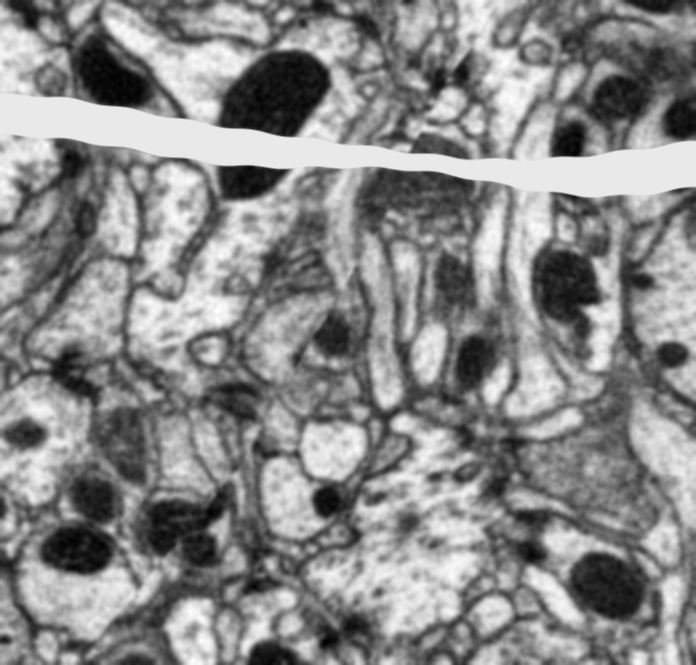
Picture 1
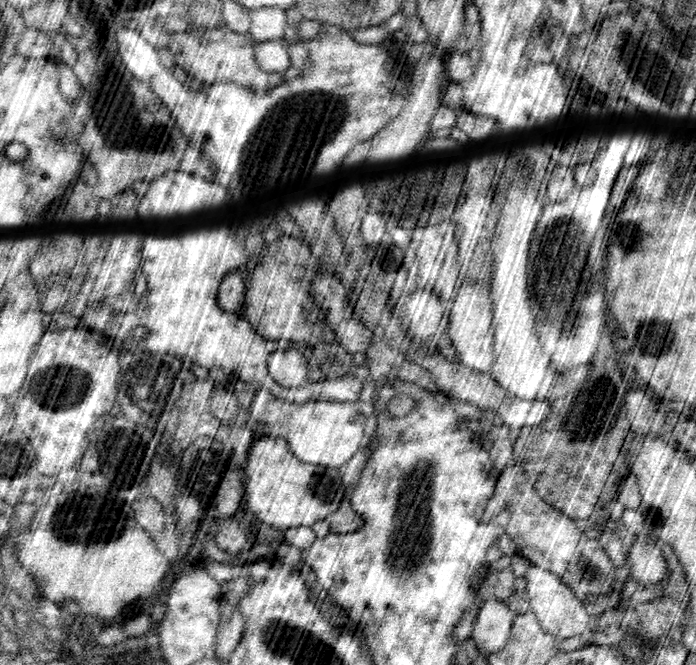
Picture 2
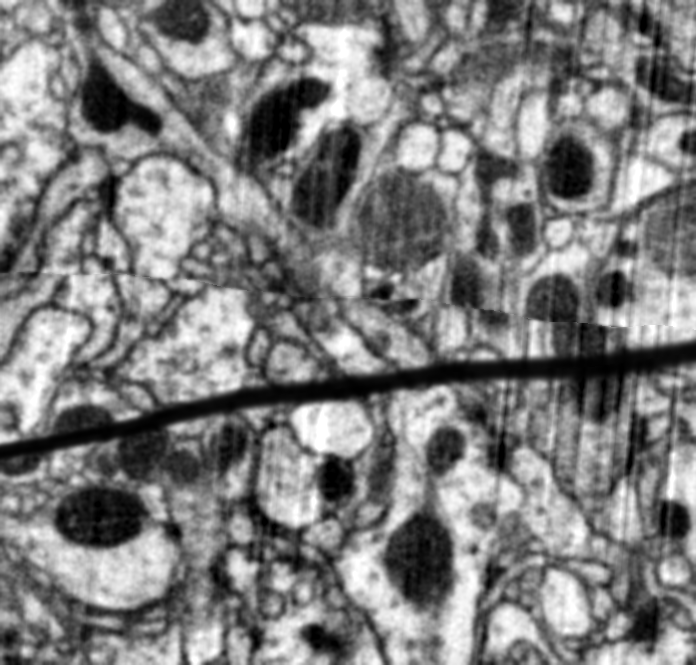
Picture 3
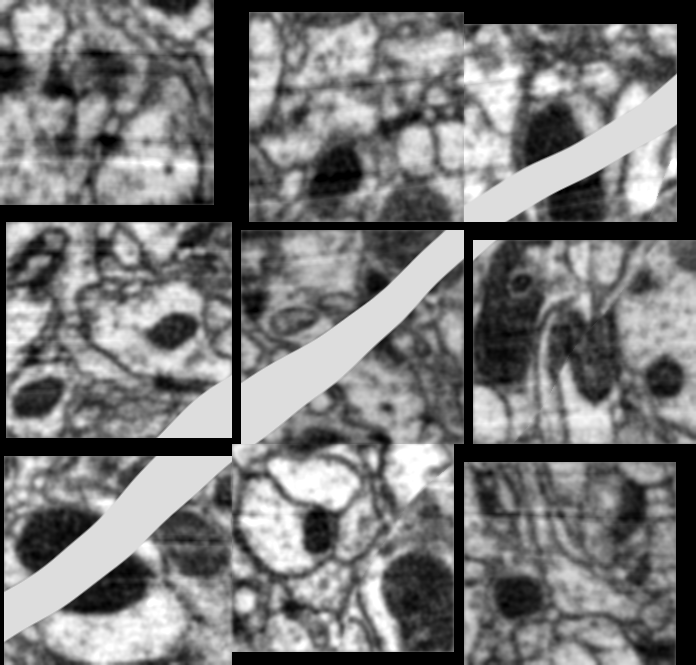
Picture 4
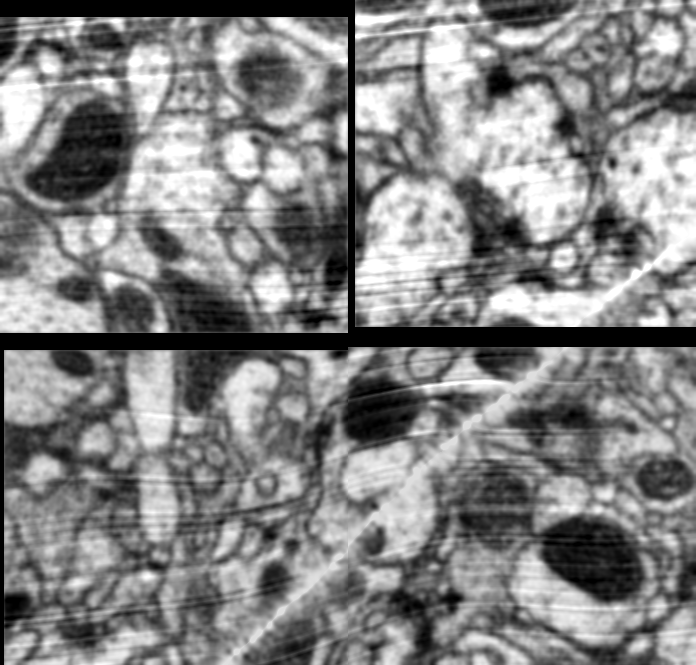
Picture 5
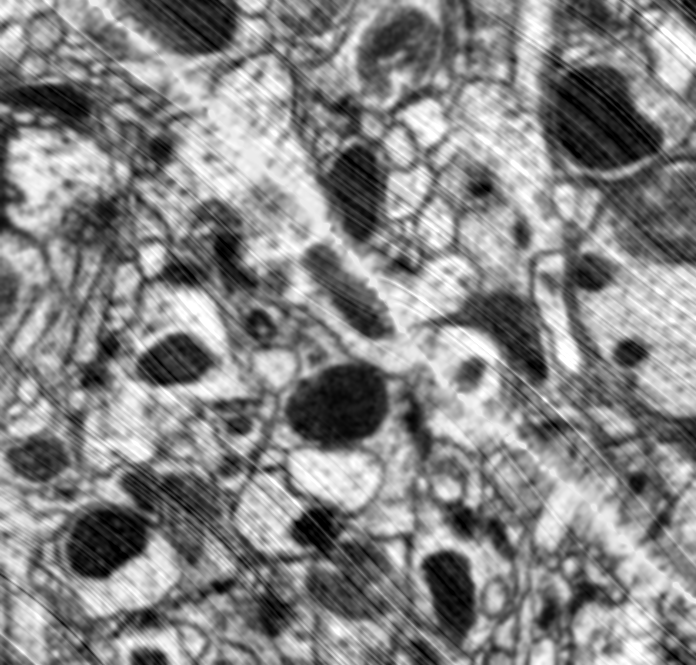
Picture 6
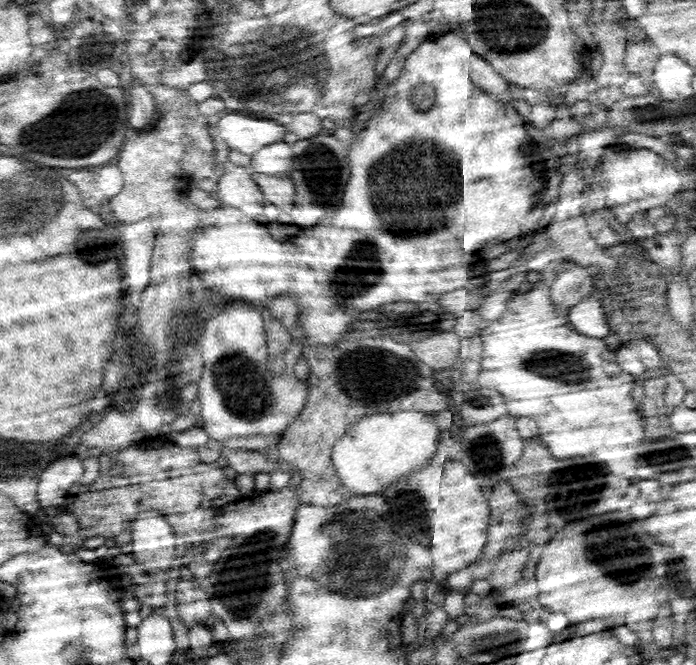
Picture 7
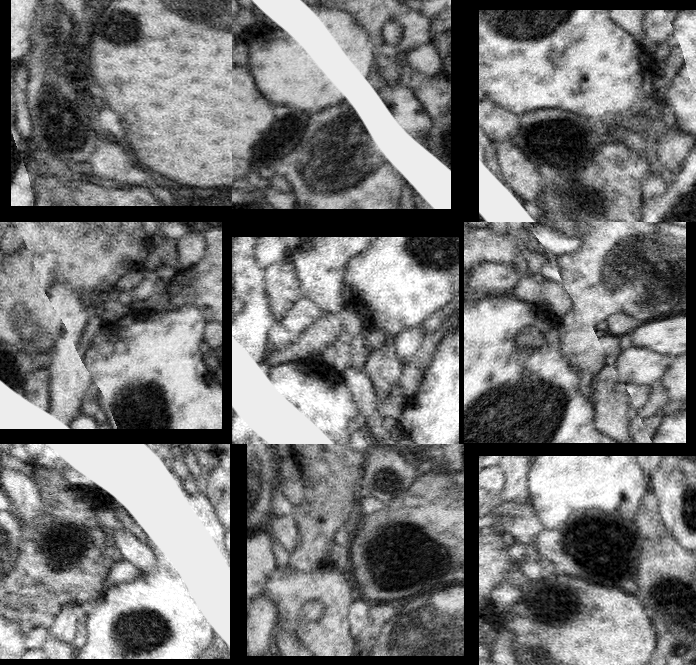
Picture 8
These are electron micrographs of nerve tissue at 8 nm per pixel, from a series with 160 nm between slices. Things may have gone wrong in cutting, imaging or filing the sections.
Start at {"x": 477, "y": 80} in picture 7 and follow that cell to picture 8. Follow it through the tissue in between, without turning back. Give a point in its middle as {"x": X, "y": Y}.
{"x": 490, "y": 276}

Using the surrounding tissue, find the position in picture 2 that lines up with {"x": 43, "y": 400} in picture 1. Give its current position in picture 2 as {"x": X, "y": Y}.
{"x": 75, "y": 355}

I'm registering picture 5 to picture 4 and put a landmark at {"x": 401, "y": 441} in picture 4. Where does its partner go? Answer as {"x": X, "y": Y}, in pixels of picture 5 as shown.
{"x": 320, "y": 414}

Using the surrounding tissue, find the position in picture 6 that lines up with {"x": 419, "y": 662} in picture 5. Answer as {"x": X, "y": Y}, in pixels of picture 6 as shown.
{"x": 255, "y": 648}

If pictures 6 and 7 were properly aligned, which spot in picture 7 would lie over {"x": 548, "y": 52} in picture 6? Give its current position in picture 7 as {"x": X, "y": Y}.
{"x": 131, "y": 76}

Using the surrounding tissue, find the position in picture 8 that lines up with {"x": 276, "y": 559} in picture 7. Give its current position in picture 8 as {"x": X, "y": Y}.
{"x": 428, "y": 125}

